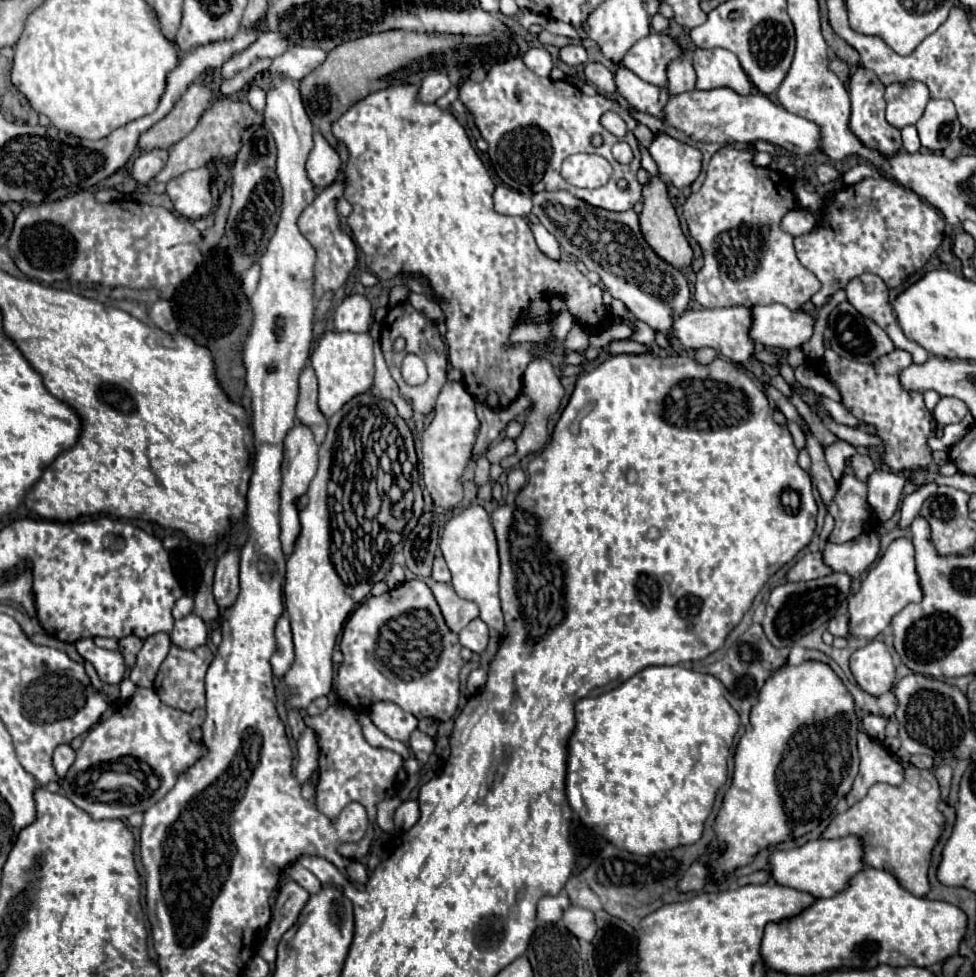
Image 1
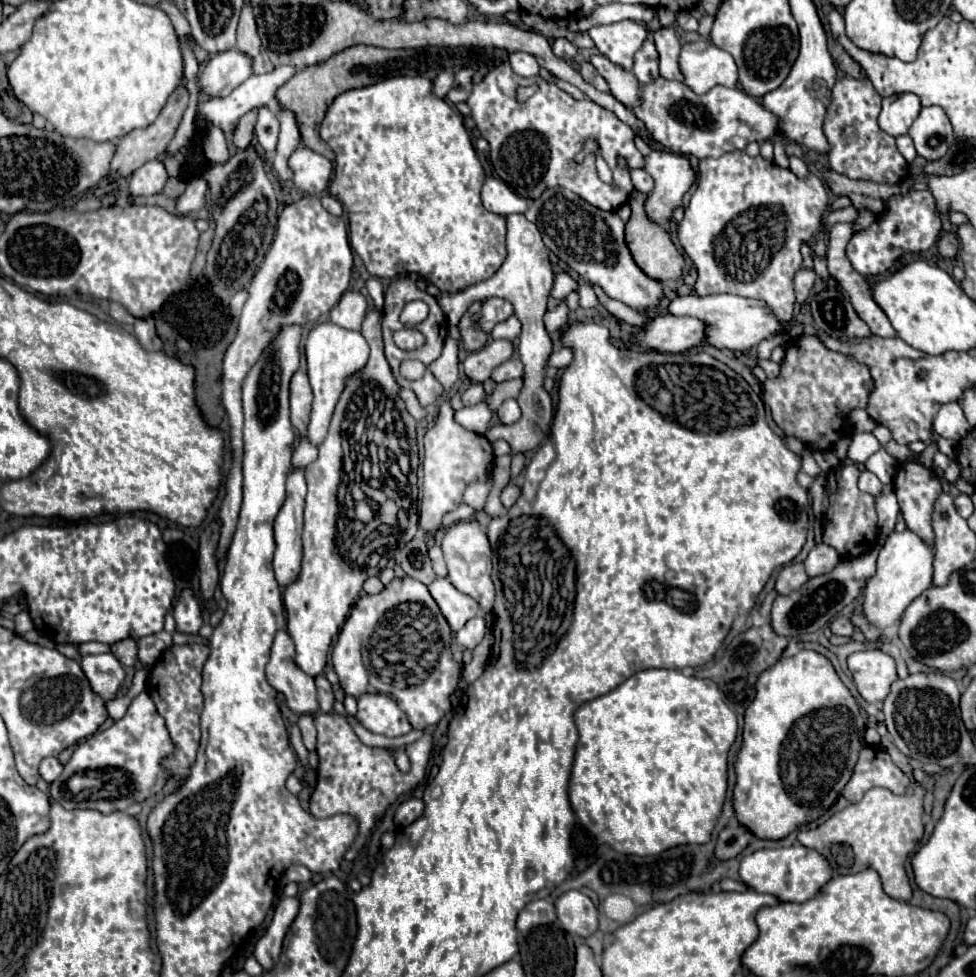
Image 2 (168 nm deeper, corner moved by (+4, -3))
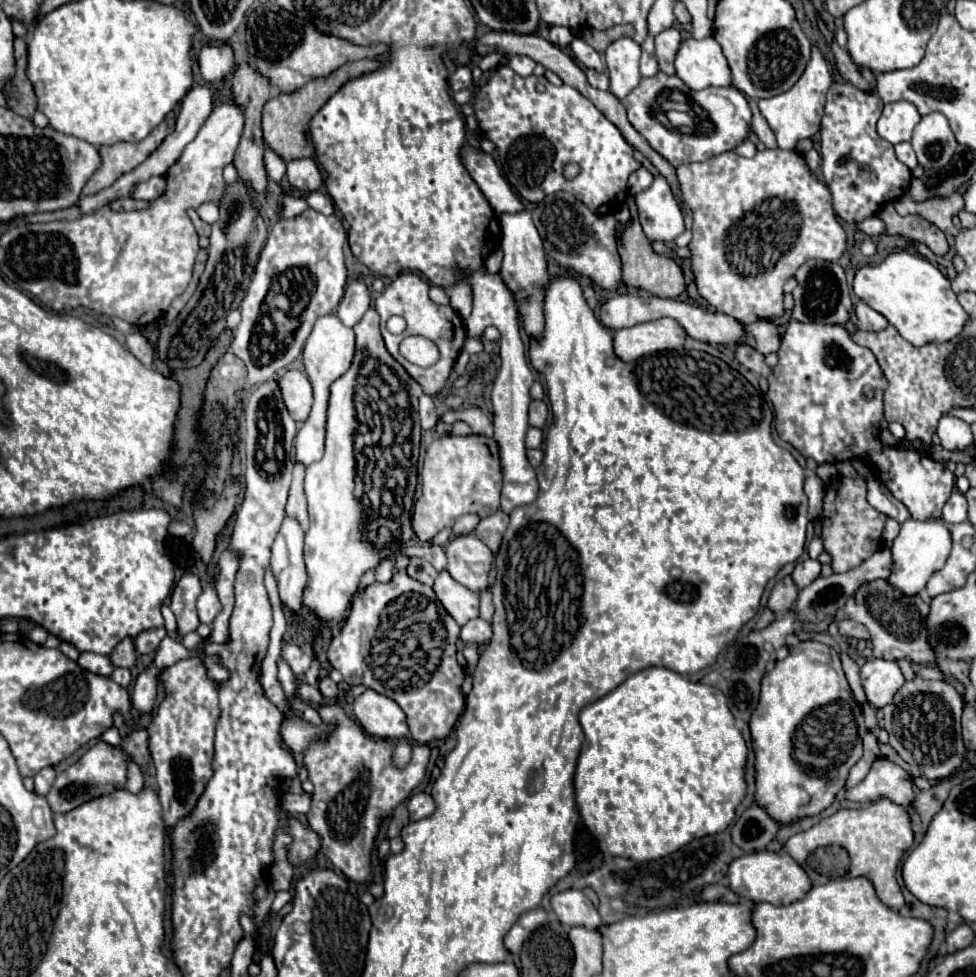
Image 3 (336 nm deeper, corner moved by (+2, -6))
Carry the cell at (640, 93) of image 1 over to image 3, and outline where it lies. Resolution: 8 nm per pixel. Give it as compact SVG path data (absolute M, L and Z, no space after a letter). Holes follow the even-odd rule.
M575 37L575 39L569 43L569 47L573 49L573 55L575 55L575 59L577 59L579 63L583 63L585 67L597 69L597 71L605 71L605 63L603 63L601 55L599 55L593 47L589 47L583 39Z

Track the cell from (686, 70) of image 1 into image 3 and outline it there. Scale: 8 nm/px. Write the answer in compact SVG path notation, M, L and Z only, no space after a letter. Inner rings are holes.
M669 27L659 35L655 35L655 57L659 61L659 69L667 75L675 73L673 61L679 45L681 45L681 33L675 27Z

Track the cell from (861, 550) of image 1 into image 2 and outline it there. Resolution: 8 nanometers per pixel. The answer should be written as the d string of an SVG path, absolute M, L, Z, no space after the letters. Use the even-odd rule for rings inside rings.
M819 542L809 552L809 556L805 560L805 568L807 568L807 574L813 578L813 576L821 576L821 574L831 572L831 568L835 568L839 562L841 562L839 552L831 546L827 546L825 542Z

